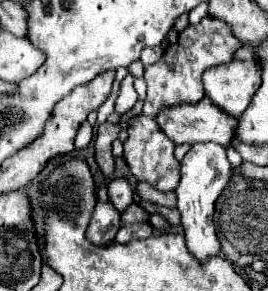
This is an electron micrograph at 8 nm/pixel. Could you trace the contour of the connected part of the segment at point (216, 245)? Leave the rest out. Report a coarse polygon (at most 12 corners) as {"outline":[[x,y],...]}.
{"outline":[[194,143],[176,187],[188,249],[220,253],[214,205],[230,179],[226,149]]}

